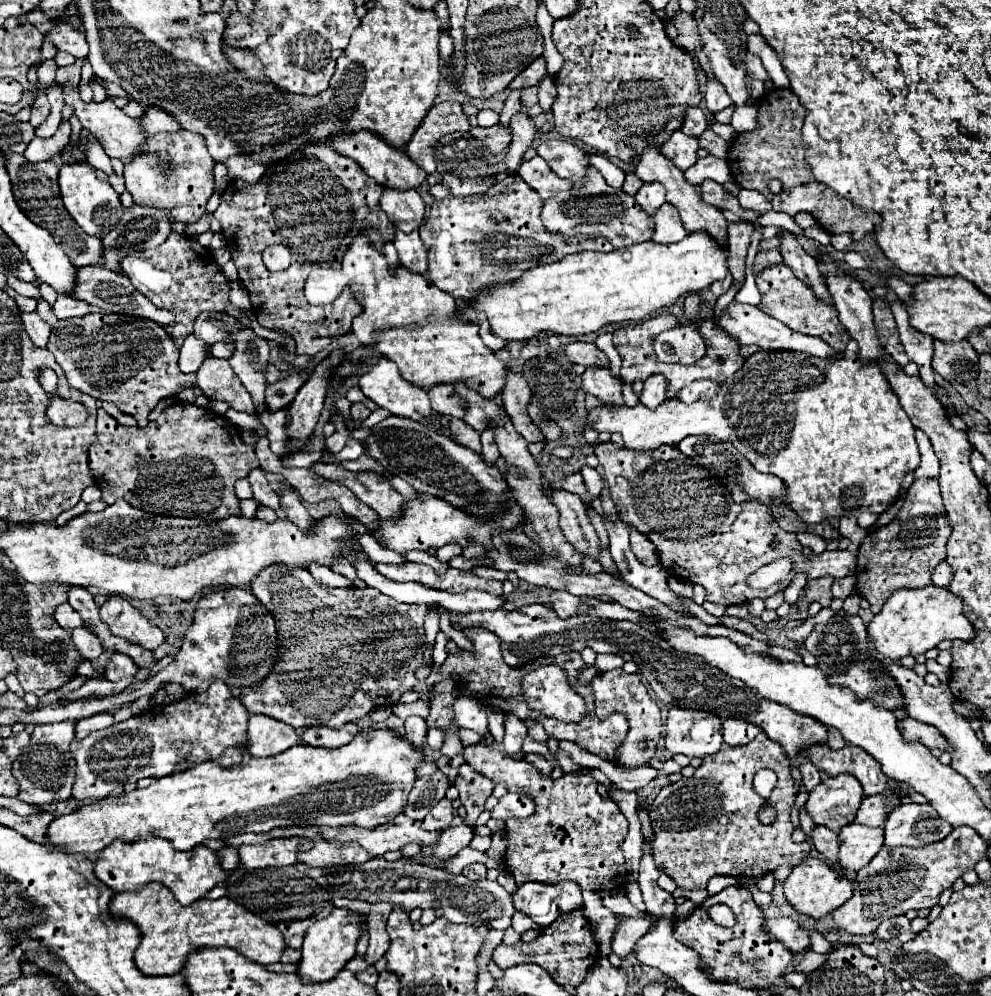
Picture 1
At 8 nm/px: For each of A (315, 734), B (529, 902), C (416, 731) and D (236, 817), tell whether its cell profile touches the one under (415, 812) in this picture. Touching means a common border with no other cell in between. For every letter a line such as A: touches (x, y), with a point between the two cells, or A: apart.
A: apart
B: apart
C: apart
D: touches (407, 795)

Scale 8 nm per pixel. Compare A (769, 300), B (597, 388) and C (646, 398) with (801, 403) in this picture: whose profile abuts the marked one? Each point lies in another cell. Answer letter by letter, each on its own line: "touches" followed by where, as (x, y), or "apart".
A: touches (845, 346)
B: touches (612, 403)
C: touches (654, 407)

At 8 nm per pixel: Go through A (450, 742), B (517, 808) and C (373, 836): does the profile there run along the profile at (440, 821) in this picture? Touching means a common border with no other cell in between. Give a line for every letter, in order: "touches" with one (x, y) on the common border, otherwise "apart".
A: apart
B: apart
C: touches (426, 829)

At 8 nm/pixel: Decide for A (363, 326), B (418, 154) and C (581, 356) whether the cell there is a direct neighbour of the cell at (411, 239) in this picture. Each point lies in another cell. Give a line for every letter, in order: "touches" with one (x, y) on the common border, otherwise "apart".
A: touches (411, 270)
B: apart
C: apart

